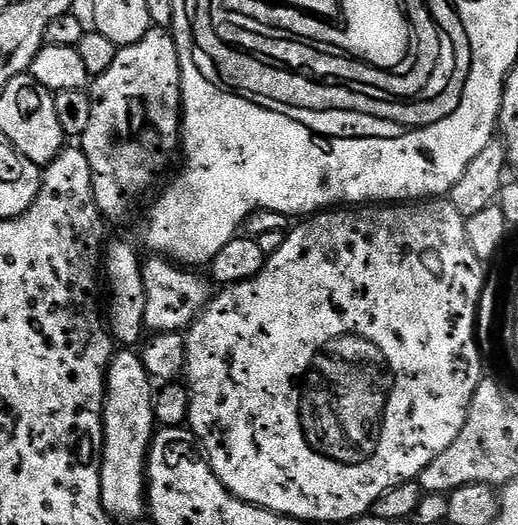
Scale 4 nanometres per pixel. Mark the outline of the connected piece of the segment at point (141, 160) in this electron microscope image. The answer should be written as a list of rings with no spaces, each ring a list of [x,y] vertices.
[[[154,26],[150,28],[146,36],[139,38],[139,42],[128,44],[125,48],[118,48],[115,54],[115,62],[111,62],[111,70],[103,70],[103,74],[92,81],[91,95],[93,98],[91,122],[87,125],[85,133],[79,137],[79,146],[87,154],[87,162],[91,162],[91,182],[95,190],[95,202],[99,206],[102,217],[112,225],[111,223],[117,224],[120,220],[128,218],[129,199],[132,196],[143,195],[168,170],[169,163],[173,160],[173,155],[176,152],[178,155],[181,148],[181,67],[179,66],[177,44],[173,41],[172,35],[166,29]]]

